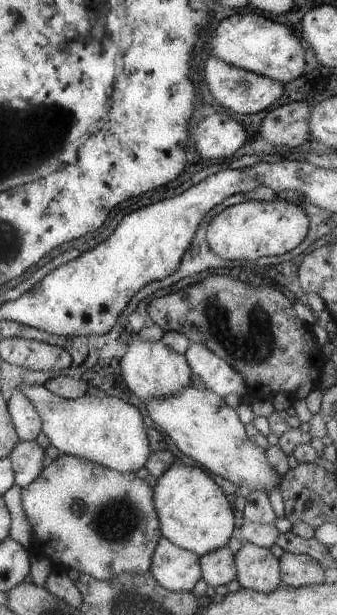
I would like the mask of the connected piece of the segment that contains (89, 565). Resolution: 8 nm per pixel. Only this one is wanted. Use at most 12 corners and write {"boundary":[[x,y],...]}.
{"boundary":[[58,455],[21,487],[51,563],[149,571],[161,536],[134,472]]}

